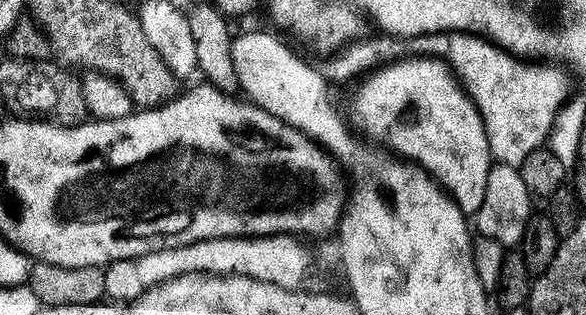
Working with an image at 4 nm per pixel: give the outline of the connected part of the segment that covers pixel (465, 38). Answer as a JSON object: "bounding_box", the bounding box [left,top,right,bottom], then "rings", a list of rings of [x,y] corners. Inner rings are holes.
{"bounding_box":[407,30,567,167],"rings":[[[460,30],[421,34],[418,38],[408,39],[407,46],[410,55],[439,58],[452,70],[457,81],[461,83],[461,89],[469,93],[469,99],[475,104],[483,120],[489,152],[494,163],[502,162],[508,166],[520,167],[521,162],[525,161],[527,156],[531,156],[531,152],[546,145],[549,133],[553,131],[557,113],[567,101],[565,78],[556,70],[556,65],[534,64],[529,60],[522,60],[518,55],[510,54],[496,42],[480,34],[466,34]]]}

